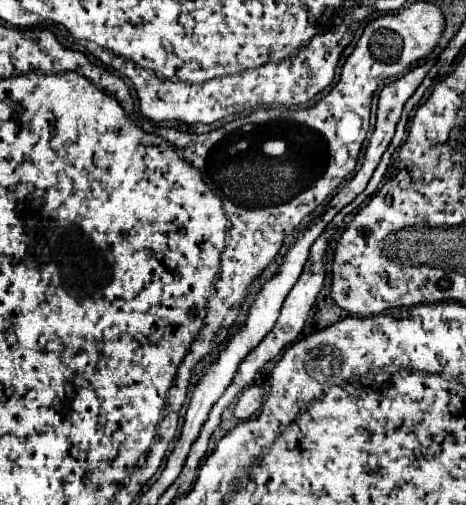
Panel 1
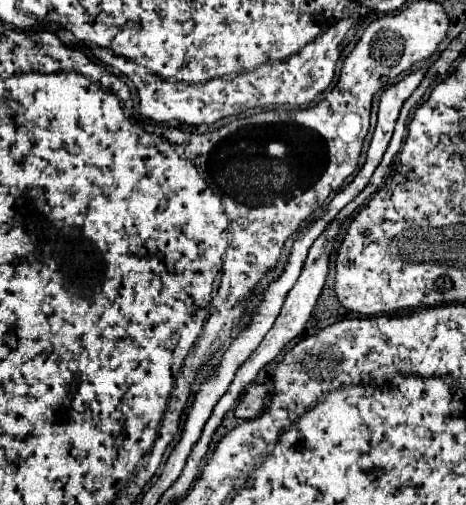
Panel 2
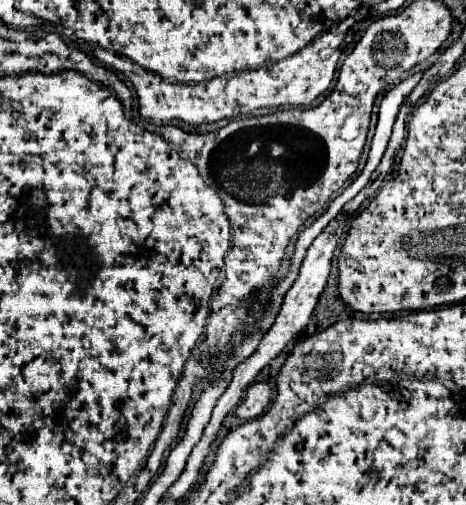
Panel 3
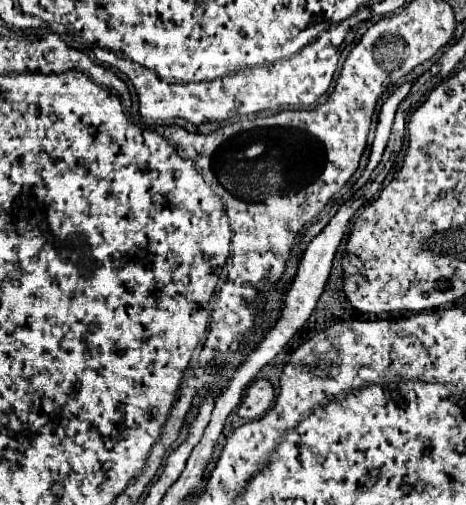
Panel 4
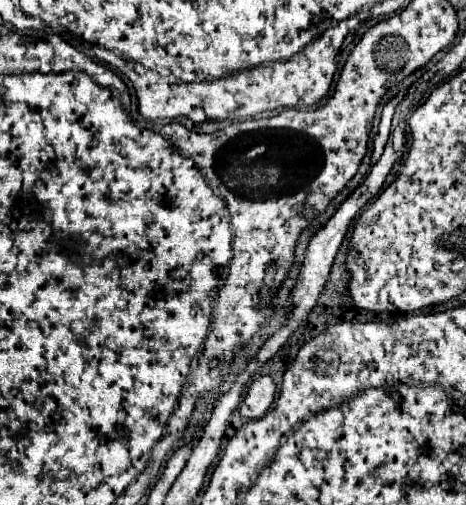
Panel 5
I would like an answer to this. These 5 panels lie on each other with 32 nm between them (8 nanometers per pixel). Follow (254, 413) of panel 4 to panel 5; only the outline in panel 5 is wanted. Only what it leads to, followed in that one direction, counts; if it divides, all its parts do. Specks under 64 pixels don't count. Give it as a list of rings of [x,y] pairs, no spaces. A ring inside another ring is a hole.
[[[258,376],[250,384],[250,388],[246,392],[246,398],[238,408],[240,416],[250,418],[250,420],[262,418],[270,410],[272,402],[274,402],[274,394],[276,394],[274,380],[270,376]]]

